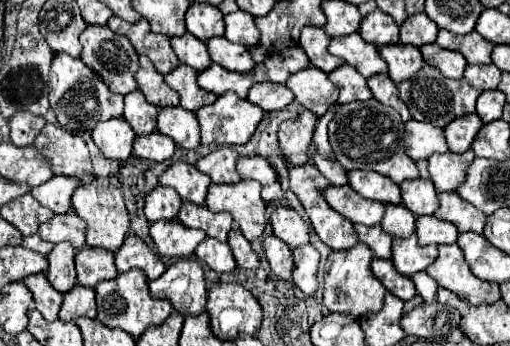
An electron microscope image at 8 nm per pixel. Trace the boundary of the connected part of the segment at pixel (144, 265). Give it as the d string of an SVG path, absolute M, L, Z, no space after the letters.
M128 235L124 245L114 253L114 257L116 257L116 269L120 273L138 267L138 269L142 269L148 275L148 279L156 279L156 277L160 277L166 271L164 263L136 235Z

